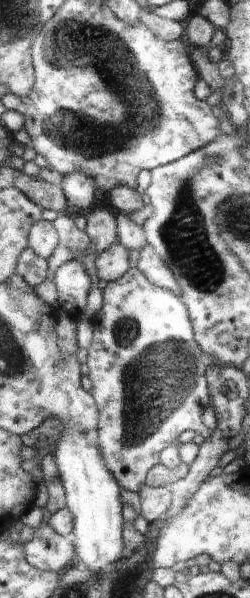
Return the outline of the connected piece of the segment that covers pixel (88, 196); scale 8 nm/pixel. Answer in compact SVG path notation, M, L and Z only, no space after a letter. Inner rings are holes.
M73 171L61 174L61 185L72 205L73 211L89 210L95 204L97 189L100 188L95 177L85 171Z

